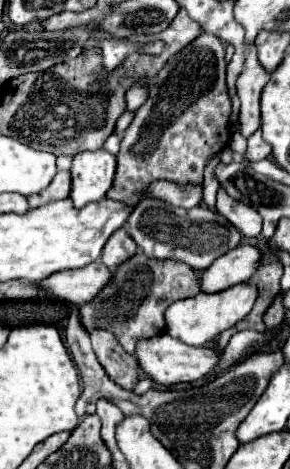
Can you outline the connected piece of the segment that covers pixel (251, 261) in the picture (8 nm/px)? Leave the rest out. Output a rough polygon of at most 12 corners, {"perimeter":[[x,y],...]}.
{"perimeter":[[241,244],[201,276],[203,292],[245,282],[263,262],[259,248]]}

